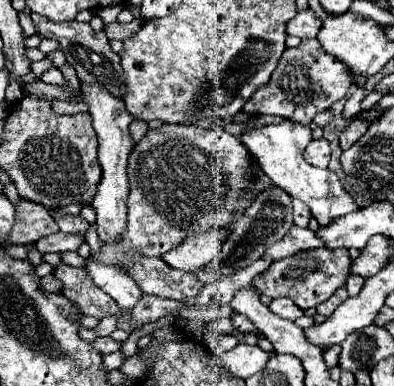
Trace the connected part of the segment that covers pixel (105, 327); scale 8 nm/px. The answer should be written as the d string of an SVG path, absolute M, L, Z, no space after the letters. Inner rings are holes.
M102 318L100 324L94 328L96 336L110 336L116 330L116 318Z

